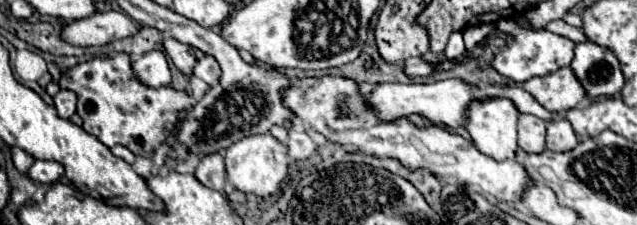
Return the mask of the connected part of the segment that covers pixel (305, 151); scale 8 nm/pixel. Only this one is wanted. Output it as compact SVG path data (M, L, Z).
M293 129L289 131L287 147L289 147L289 155L293 159L307 159L317 149L313 139L305 131L293 131Z

